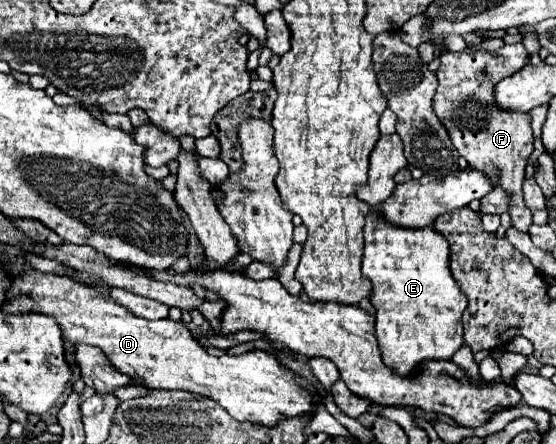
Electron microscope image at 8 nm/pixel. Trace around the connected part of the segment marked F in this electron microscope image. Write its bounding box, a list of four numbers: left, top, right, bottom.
[435,45,533,233]

